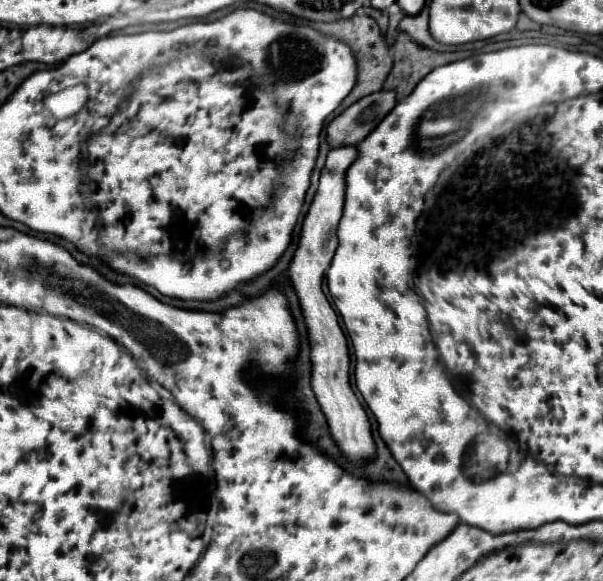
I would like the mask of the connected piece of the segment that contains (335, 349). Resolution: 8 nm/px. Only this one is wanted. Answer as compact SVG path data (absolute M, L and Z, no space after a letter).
M355 145L335 147L327 155L327 163L321 171L319 189L313 197L313 203L309 207L309 213L303 221L299 247L295 251L295 257L289 267L289 279L299 295L299 303L305 315L305 323L309 329L309 341L311 341L311 363L313 363L313 375L311 385L317 395L317 401L327 417L329 429L333 439L337 441L339 449L357 463L365 463L375 455L375 443L371 437L371 425L367 419L365 409L361 407L357 395L351 389L349 383L349 349L347 339L337 323L337 315L331 309L327 297L321 291L321 281L325 271L329 269L329 263L337 249L337 225L341 219L343 203L345 203L345 173L351 167L351 163L359 157Z

